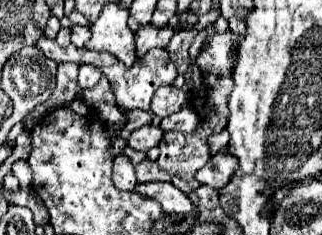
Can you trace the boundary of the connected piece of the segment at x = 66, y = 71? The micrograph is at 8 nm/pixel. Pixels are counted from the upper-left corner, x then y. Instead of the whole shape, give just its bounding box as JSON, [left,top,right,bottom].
[23,63,83,130]

